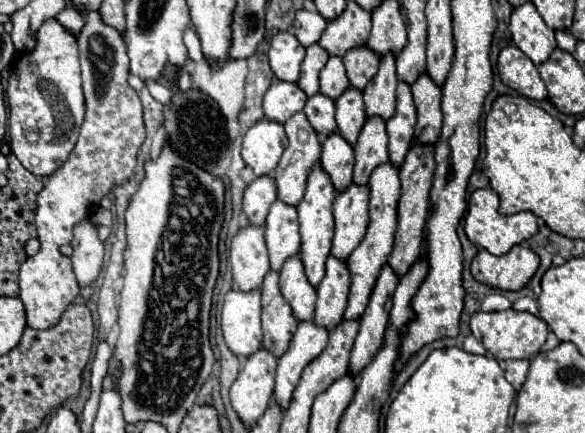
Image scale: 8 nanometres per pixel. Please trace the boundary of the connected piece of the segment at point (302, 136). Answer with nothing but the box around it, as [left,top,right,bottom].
[274,111,320,205]

